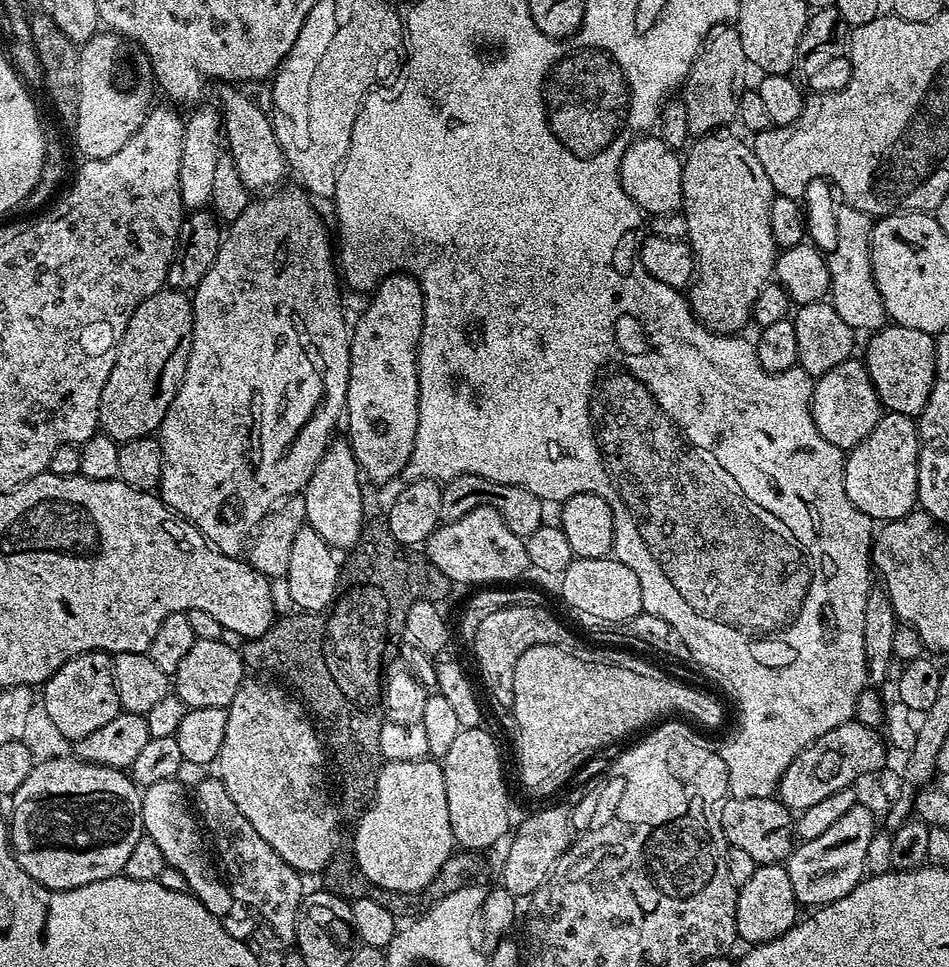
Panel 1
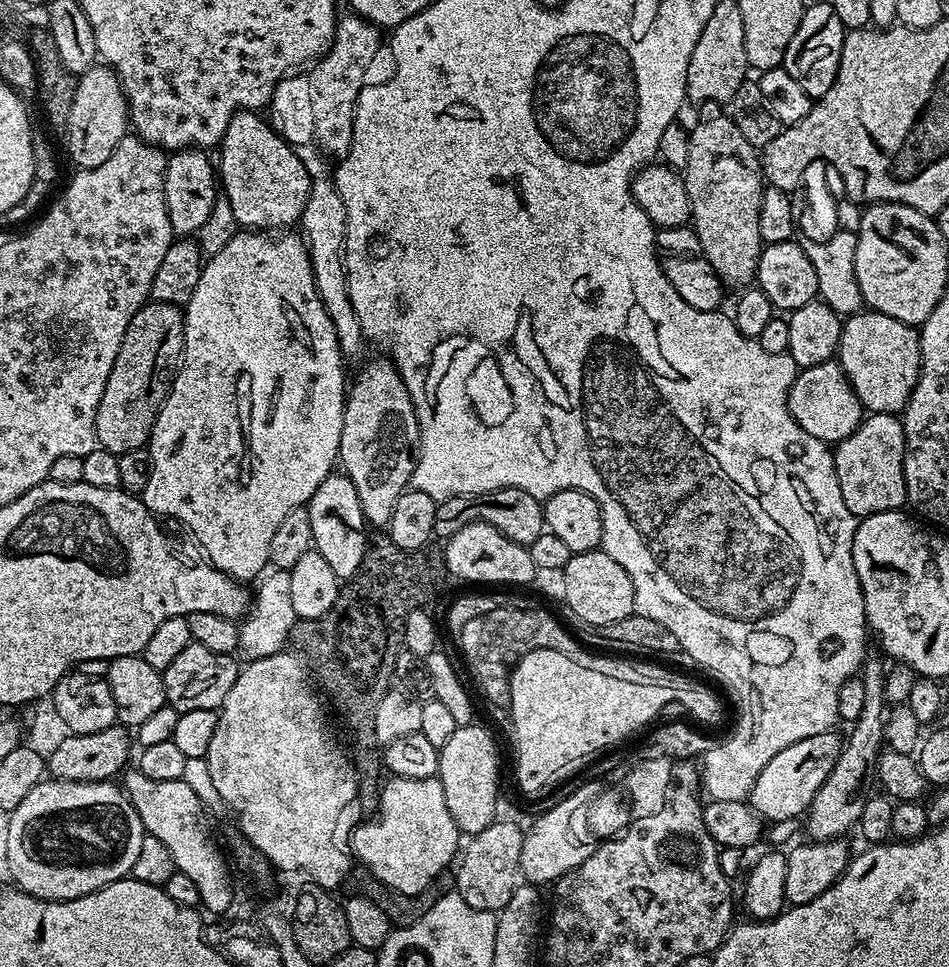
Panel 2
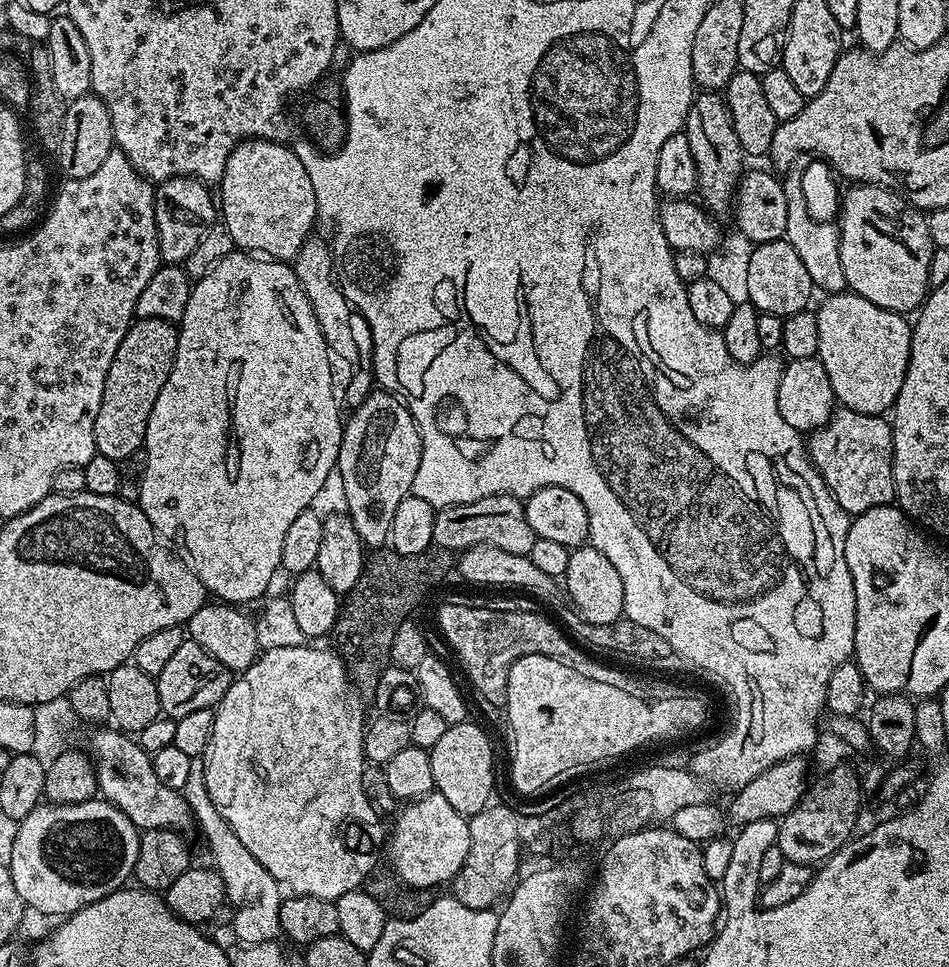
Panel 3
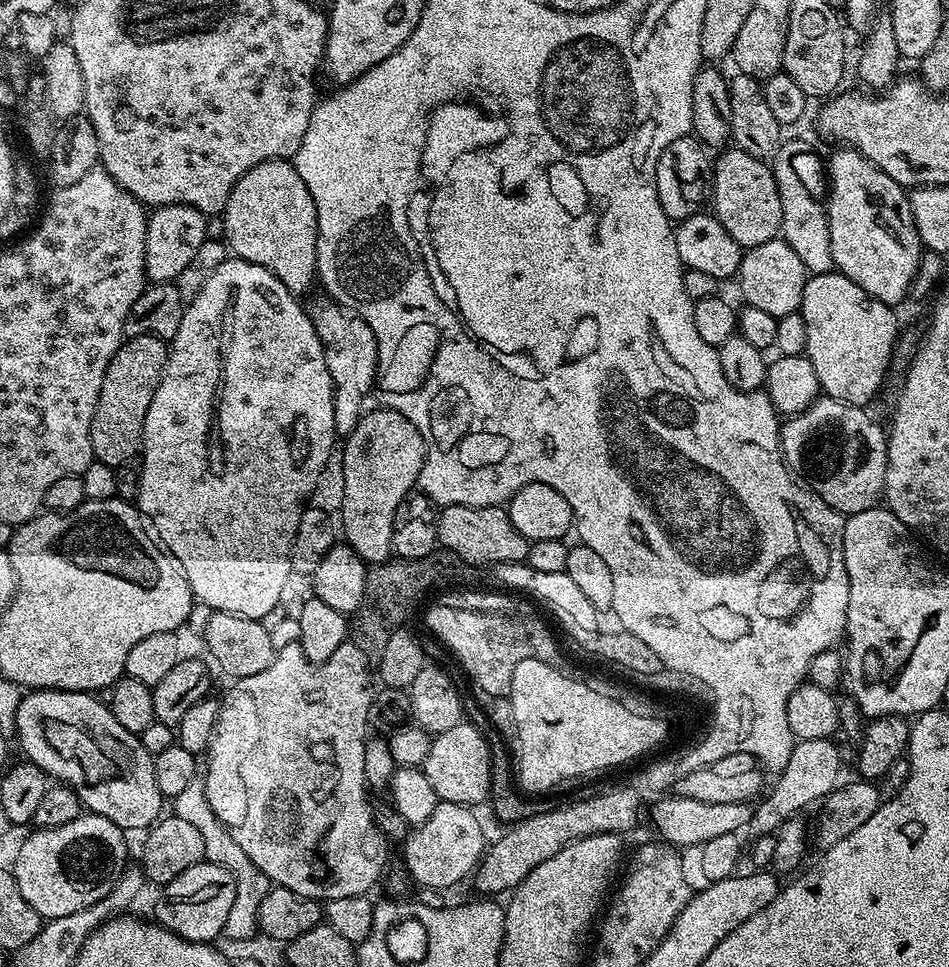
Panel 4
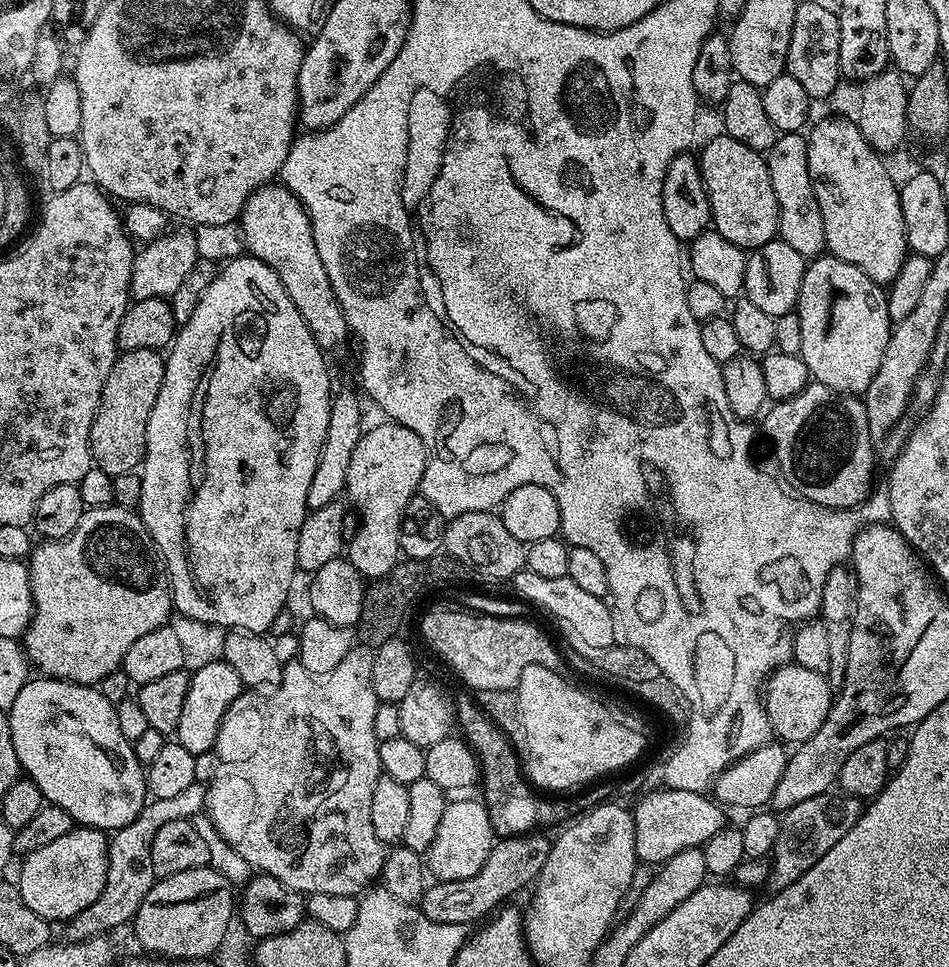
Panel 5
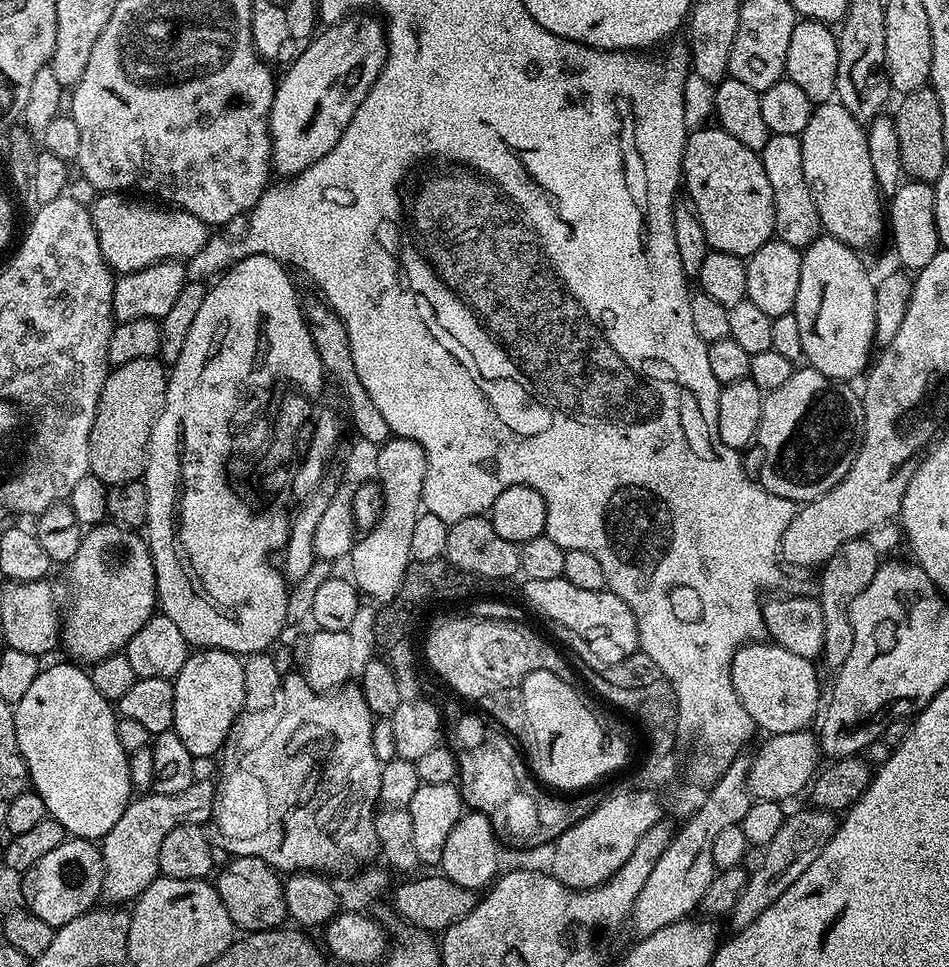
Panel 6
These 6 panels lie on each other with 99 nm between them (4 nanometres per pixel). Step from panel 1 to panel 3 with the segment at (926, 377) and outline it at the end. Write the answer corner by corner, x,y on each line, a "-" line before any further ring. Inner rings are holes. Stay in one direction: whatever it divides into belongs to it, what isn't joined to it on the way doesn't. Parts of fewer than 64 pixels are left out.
854,291
833,292
815,309
818,322
816,356
830,378
837,401
847,411
884,416
896,403
910,362
912,324
901,313
866,302

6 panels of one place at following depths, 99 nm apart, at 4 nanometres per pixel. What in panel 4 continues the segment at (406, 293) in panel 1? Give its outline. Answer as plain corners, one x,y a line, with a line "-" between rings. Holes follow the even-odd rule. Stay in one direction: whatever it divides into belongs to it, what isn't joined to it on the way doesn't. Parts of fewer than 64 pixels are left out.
376,406
376,409
365,411
361,415
358,426
354,426
354,430
343,441
344,444
344,497
340,500
340,520
338,516
338,524
342,529
342,536
346,543
356,551
365,564
371,566
373,564
382,564
385,560
393,555
392,550
392,531
394,530
394,514
398,510
398,506
402,502
402,498
406,498
406,494
413,491
417,487
420,479
420,471
424,465
426,449
424,447
424,439
422,434
414,426
414,422
410,422
402,414
398,414
394,409
387,406

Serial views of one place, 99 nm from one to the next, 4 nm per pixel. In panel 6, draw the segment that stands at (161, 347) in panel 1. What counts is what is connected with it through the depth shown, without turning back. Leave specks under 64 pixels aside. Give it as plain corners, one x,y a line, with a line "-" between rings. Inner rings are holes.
156,356
134,358
134,362
115,365
109,371
98,398
94,426
90,426
88,470
109,486
134,482
144,475
148,443
154,422
166,402
169,373

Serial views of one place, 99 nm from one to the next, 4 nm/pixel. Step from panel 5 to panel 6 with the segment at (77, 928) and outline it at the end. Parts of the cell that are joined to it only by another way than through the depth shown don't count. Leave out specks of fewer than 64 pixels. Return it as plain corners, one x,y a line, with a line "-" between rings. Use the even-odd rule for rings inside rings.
198,778
179,794
152,792
137,795
102,841
103,899
112,906
128,906
136,901
144,893
146,886
150,886
150,882
154,882
160,875
158,850
162,850
162,838
166,838
166,834
170,834
170,830
174,830
174,826
179,824
207,825
212,820
215,797
215,783
204,778

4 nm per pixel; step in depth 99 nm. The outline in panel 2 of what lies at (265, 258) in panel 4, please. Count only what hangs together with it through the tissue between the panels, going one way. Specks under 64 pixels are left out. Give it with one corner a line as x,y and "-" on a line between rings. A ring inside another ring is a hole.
251,109
231,116
218,148
218,178
237,225
248,230
280,230
299,221
312,189
312,177
293,148
265,117
259,116

